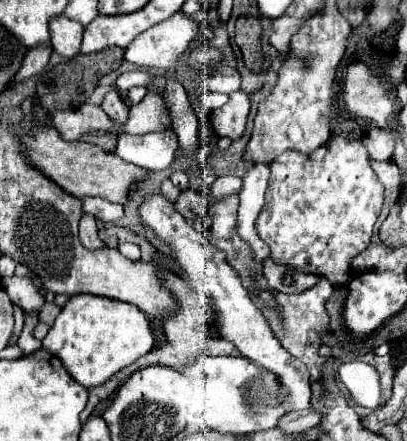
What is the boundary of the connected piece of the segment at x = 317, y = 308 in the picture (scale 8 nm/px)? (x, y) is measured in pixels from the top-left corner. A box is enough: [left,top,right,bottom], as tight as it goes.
[207,195,333,371]

